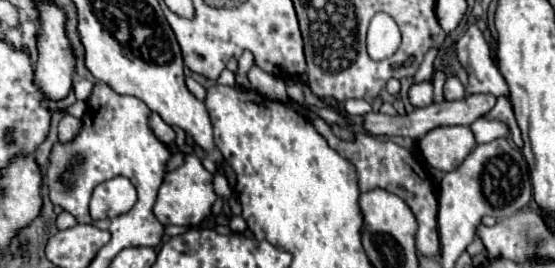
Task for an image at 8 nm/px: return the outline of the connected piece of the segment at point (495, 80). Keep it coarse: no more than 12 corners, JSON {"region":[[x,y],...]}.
{"region":[[470,23],[456,59],[468,73],[468,93],[508,95],[490,45]]}

